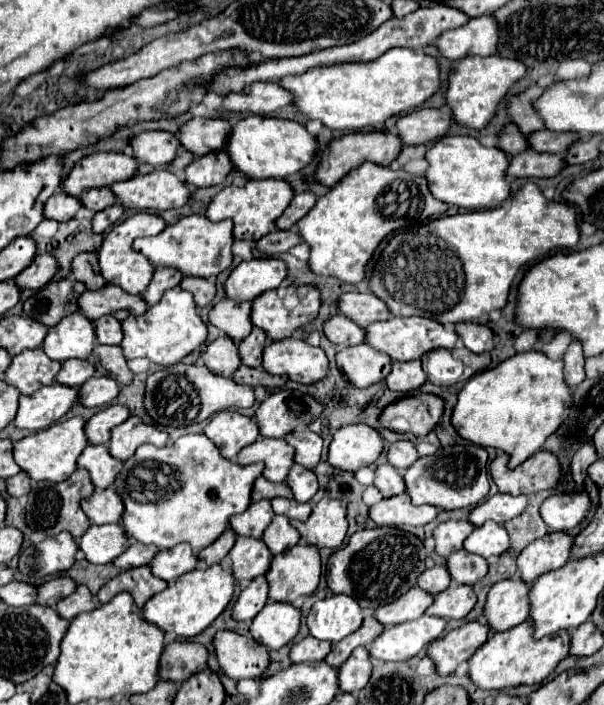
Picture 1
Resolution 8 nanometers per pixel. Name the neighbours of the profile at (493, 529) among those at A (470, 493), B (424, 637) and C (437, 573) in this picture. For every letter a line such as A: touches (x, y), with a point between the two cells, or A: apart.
A: apart
B: apart
C: apart

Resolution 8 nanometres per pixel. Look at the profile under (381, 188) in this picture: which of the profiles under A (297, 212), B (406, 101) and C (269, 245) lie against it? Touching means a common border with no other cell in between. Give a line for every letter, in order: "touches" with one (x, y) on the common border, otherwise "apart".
A: touches (305, 214)
B: apart
C: touches (298, 233)

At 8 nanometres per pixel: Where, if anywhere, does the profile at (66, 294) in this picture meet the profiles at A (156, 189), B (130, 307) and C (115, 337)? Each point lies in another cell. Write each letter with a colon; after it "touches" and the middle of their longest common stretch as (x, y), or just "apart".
A: apart
B: touches (77, 300)
C: apart

